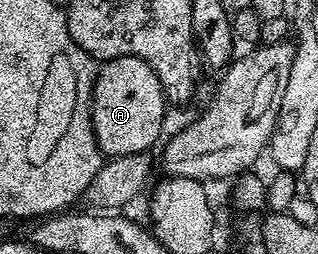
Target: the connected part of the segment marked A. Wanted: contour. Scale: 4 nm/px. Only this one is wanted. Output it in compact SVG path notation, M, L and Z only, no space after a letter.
M119 57L100 64L97 81L93 85L91 114L93 132L101 154L134 155L140 151L148 152L149 146L161 135L161 126L165 123L167 100L161 88L155 69L139 57Z

